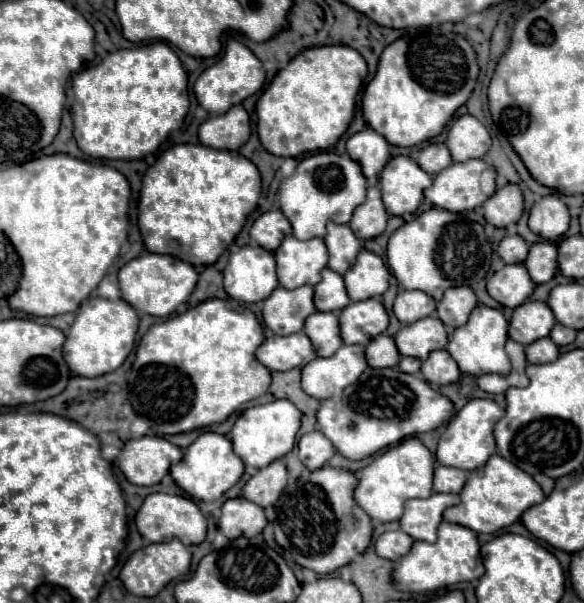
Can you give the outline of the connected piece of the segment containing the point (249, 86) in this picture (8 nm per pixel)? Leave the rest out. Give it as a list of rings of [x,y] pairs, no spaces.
[[[229,38],[225,44],[223,58],[201,72],[201,76],[197,78],[193,86],[193,92],[195,92],[197,102],[209,114],[225,114],[231,106],[241,104],[245,98],[259,92],[263,88],[263,82],[265,82],[265,70],[263,70],[261,60],[245,44],[241,44],[235,38]]]

